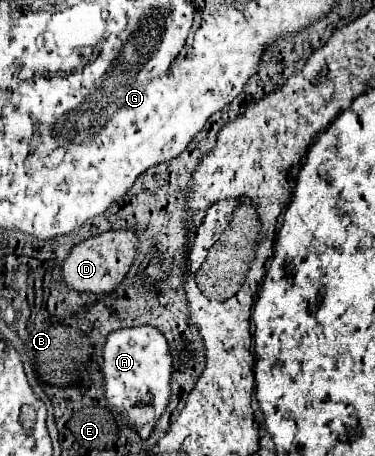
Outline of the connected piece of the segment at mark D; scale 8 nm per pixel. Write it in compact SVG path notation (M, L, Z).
M120 229L120 231L106 231L94 237L84 239L82 243L74 245L64 263L60 265L62 281L66 287L80 291L80 293L110 293L118 287L118 283L128 273L132 261L136 257L136 235L134 229Z

